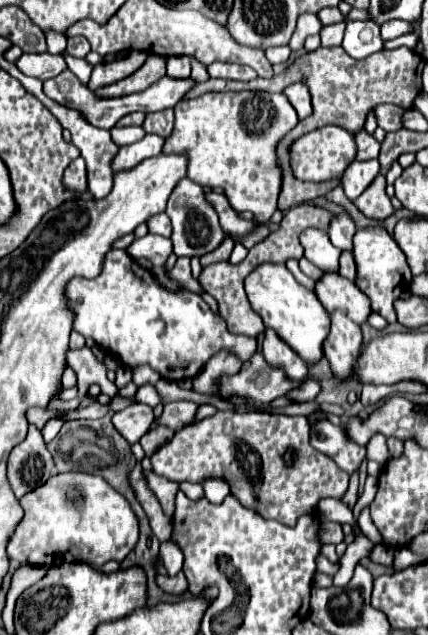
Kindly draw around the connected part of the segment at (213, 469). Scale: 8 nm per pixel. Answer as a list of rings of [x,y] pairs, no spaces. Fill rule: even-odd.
[[[217,412],[211,418],[205,418],[201,422],[189,424],[183,430],[175,432],[175,436],[165,442],[157,452],[151,456],[153,472],[159,476],[165,476],[175,482],[203,482],[209,476],[225,478],[231,486],[231,494],[243,502],[243,506],[253,506],[253,510],[259,510],[269,520],[277,520],[281,524],[293,526],[301,514],[307,514],[307,510],[317,510],[317,502],[327,496],[341,498],[349,484],[349,474],[343,472],[329,456],[317,452],[309,444],[309,422],[305,416],[287,416],[287,414],[267,414],[267,412]],[[223,420],[233,420],[233,434],[223,434]],[[293,448],[295,450],[295,466],[285,466],[281,452]]]

